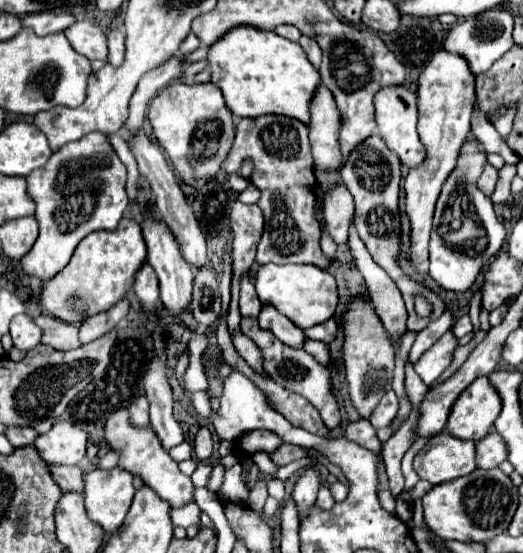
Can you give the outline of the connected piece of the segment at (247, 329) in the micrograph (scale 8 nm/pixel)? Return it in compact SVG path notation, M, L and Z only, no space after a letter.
M242 318L242 334L252 338L256 342L256 346L262 350L264 360L266 360L266 374L272 380L276 380L284 388L304 396L320 412L326 428L332 430L340 424L338 404L336 404L336 398L332 396L332 390L330 390L330 374L322 364L318 364L314 360L314 356L310 356L304 350L292 350L292 346L284 346L284 342L272 338L272 334L268 334L268 330L260 330L260 326L256 326L256 318Z

